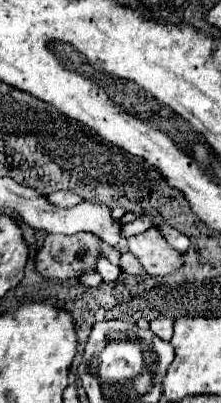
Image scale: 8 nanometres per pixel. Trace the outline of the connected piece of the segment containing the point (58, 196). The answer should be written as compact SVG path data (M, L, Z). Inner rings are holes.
M59 190L59 192L53 192L47 196L47 200L55 206L63 206L63 208L69 208L69 206L75 206L81 202L79 194L75 192L67 192L67 190Z

